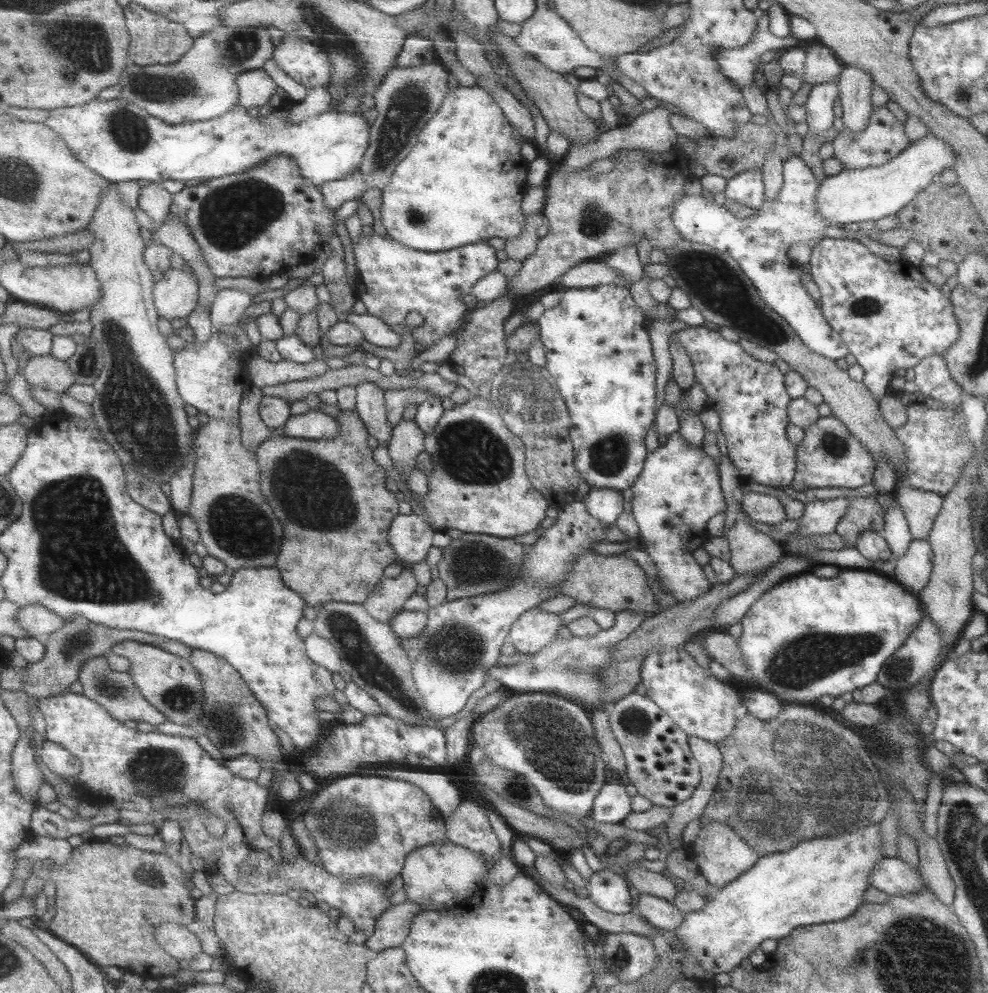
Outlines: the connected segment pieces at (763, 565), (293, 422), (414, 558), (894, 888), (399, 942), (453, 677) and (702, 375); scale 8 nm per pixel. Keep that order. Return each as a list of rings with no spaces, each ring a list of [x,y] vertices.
[[[743,512],[737,514],[733,526],[724,534],[730,550],[730,566],[735,575],[767,570],[785,556],[783,543],[759,532]]]
[[[318,409],[293,415],[286,422],[286,434],[298,439],[325,440],[335,438],[342,432],[341,423]]]
[[[398,514],[392,522],[390,543],[400,558],[400,563],[417,563],[425,560],[433,548],[437,530],[417,514]]]
[[[883,857],[870,872],[870,886],[890,896],[907,896],[924,889],[921,873],[899,857]]]
[[[407,900],[397,906],[391,905],[381,917],[373,936],[364,938],[371,954],[378,954],[382,950],[403,946],[410,936],[410,926],[415,917],[424,908],[412,900]]]
[[[575,501],[567,504],[561,509],[557,509],[558,515],[554,522],[535,543],[529,547],[526,554],[526,561],[522,564],[522,577],[516,585],[499,592],[492,592],[486,595],[462,598],[446,602],[441,606],[429,609],[427,628],[415,638],[402,640],[402,644],[411,657],[414,666],[415,684],[417,690],[425,702],[425,708],[435,716],[435,718],[449,718],[461,712],[467,706],[469,696],[484,686],[489,680],[489,672],[499,663],[501,658],[501,646],[510,641],[509,636],[513,625],[529,609],[538,607],[541,602],[547,602],[558,595],[558,588],[564,585],[568,579],[568,574],[572,570],[574,562],[580,554],[590,552],[591,544],[605,541],[603,534],[607,530],[608,524],[599,522],[588,513],[583,501]]]
[[[687,325],[686,329],[670,335],[678,341],[689,356],[694,369],[694,380],[703,388],[706,394],[705,407],[713,409],[720,418],[720,430],[726,440],[728,458],[739,472],[743,482],[757,483],[772,488],[789,488],[791,479],[795,474],[795,449],[794,444],[786,437],[784,428],[788,418],[786,406],[792,399],[785,390],[784,374],[774,363],[756,360],[743,351],[738,342],[729,342],[719,335],[719,331],[704,328],[702,325]]]

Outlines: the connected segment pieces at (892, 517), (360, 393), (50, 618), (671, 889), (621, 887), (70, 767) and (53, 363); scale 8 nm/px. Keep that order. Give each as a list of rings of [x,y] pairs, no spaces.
[[[894,497],[891,506],[884,511],[884,525],[880,533],[889,547],[892,559],[899,558],[907,552],[913,538],[908,531],[903,511]]]
[[[362,382],[355,386],[355,406],[371,436],[376,436],[380,446],[390,448],[394,426],[388,419],[386,389],[374,382]]]
[[[33,604],[20,607],[18,621],[29,637],[46,639],[61,630],[67,620],[46,606]]]
[[[634,863],[623,868],[627,880],[633,884],[633,888],[641,894],[650,894],[657,898],[662,898],[667,902],[674,902],[675,895],[678,893],[675,884],[666,878],[662,873],[655,873],[637,867]]]
[[[607,868],[595,871],[587,880],[588,897],[603,910],[625,914],[631,910],[625,880]]]
[[[44,741],[38,756],[52,773],[61,778],[78,778],[83,771],[83,762],[55,742]]]
[[[49,354],[49,356],[32,356],[24,368],[24,375],[31,385],[59,393],[67,393],[68,387],[77,383],[75,382],[75,374],[69,368],[68,363],[54,358],[52,354]]]

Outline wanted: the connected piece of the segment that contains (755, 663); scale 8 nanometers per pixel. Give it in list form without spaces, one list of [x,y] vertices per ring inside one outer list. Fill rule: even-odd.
[[[842,569],[833,578],[820,578],[814,576],[811,571],[788,577],[773,585],[767,592],[764,592],[747,609],[747,612],[740,620],[742,633],[737,640],[740,653],[743,655],[747,665],[746,669],[748,670],[748,680],[745,683],[749,686],[749,690],[763,690],[763,692],[773,694],[775,697],[787,701],[787,703],[805,704],[818,700],[823,695],[839,698],[840,695],[846,692],[851,693],[853,690],[875,682],[882,664],[908,640],[909,633],[916,628],[924,615],[920,600],[916,595],[908,593],[891,576],[886,576],[877,569]]]

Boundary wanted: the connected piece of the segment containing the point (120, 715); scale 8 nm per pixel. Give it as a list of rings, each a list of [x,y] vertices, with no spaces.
[[[106,655],[94,656],[89,661],[85,661],[82,664],[81,673],[79,673],[79,682],[84,688],[83,695],[104,706],[120,722],[144,722],[155,727],[164,722],[169,722],[162,711],[159,711],[156,706],[144,698],[141,690],[135,684],[133,675],[130,672],[113,670]]]

